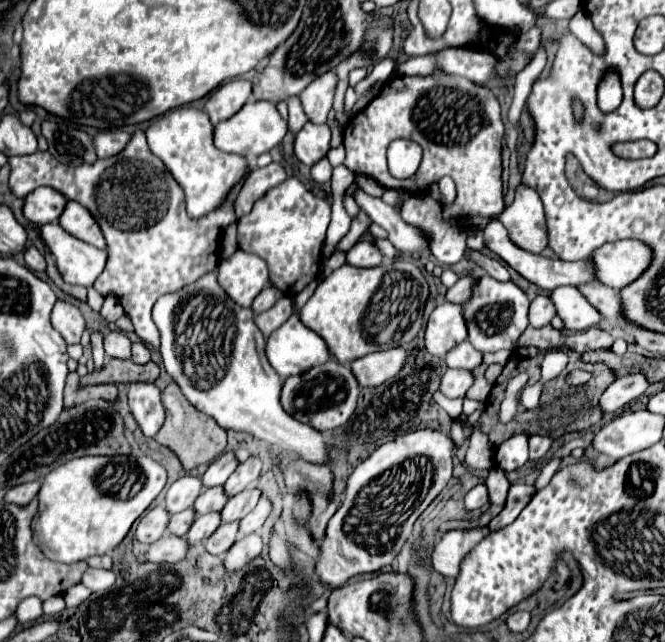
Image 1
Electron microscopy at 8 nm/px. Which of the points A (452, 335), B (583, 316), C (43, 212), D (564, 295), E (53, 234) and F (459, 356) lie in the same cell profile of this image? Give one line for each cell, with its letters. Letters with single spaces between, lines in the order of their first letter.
A
B D
C
E
F

